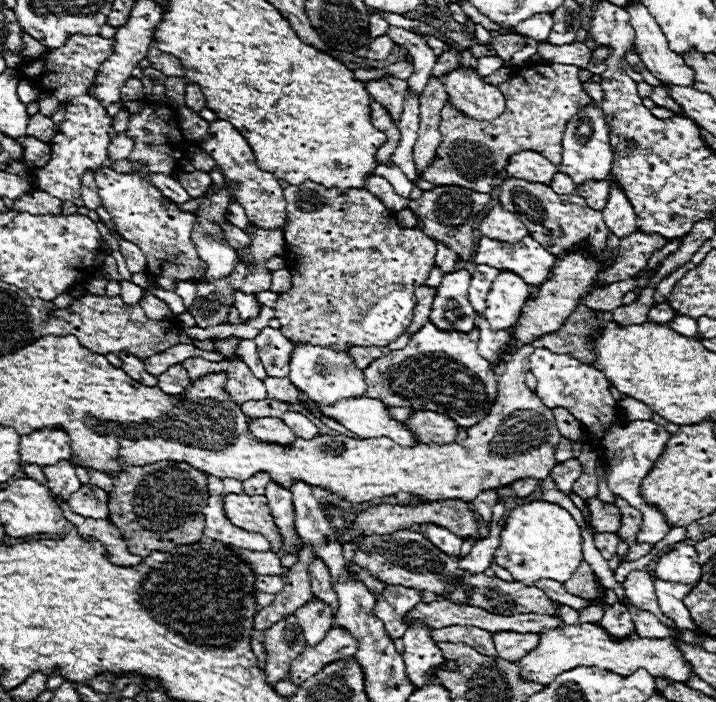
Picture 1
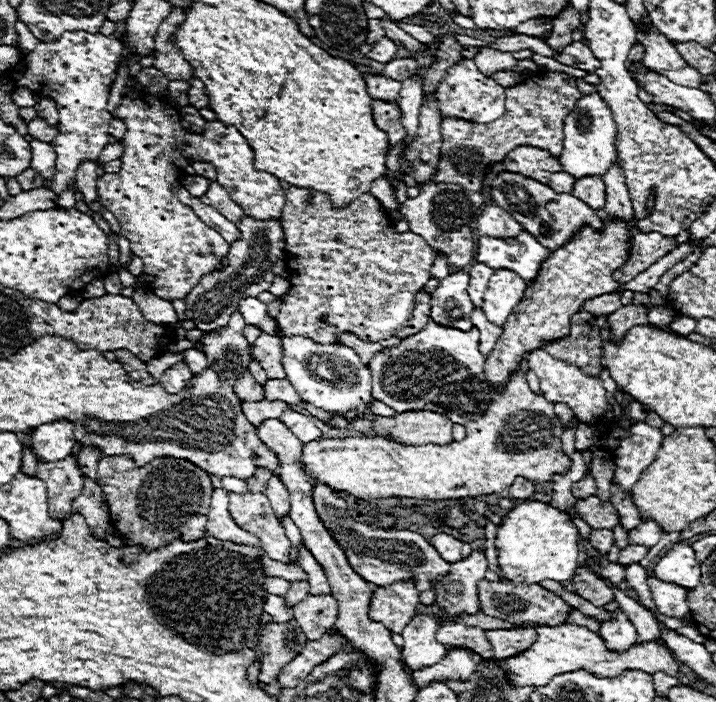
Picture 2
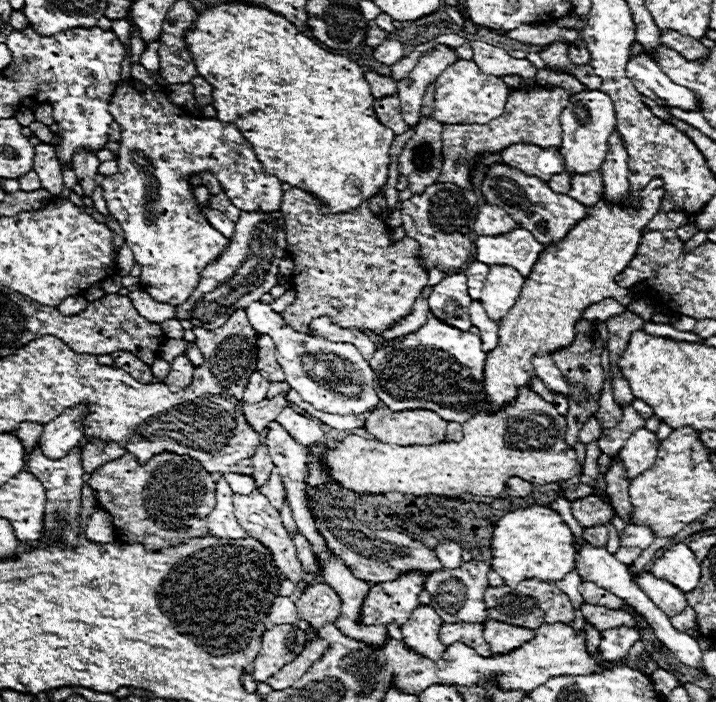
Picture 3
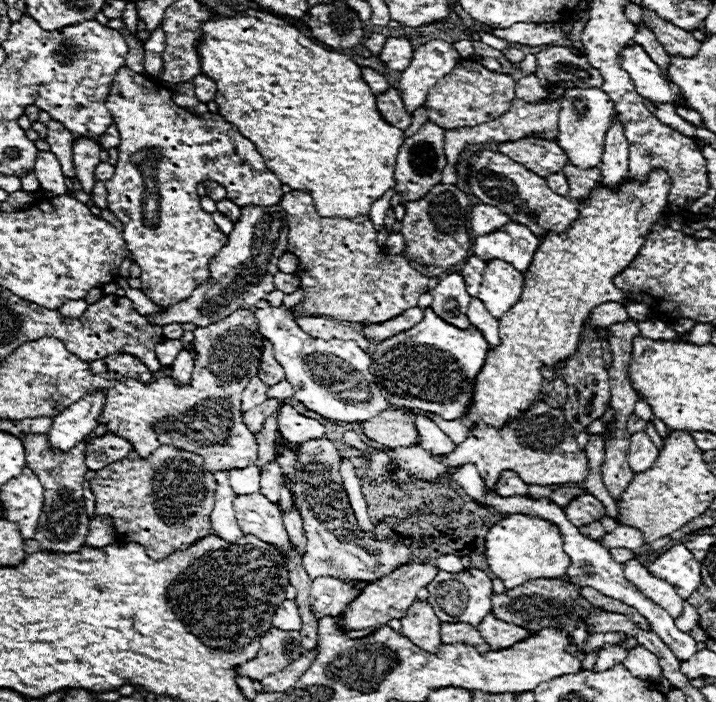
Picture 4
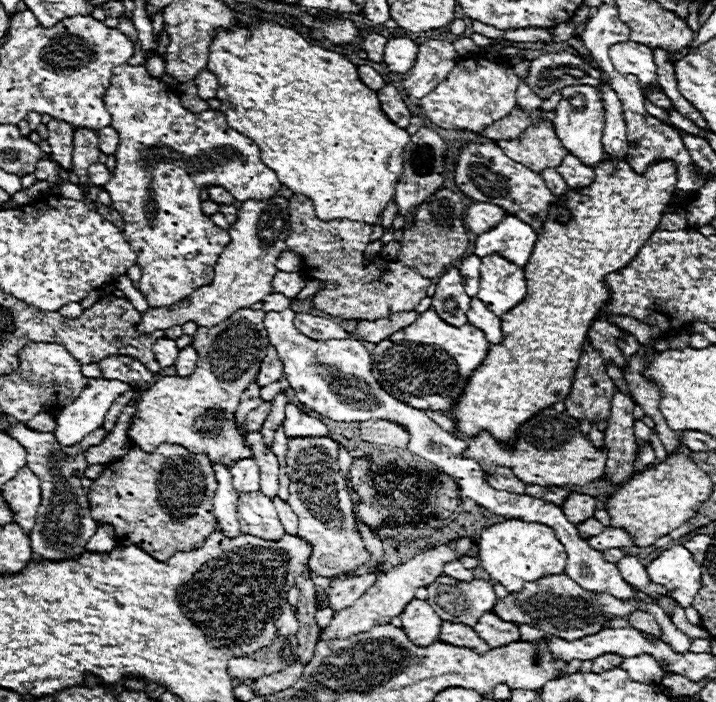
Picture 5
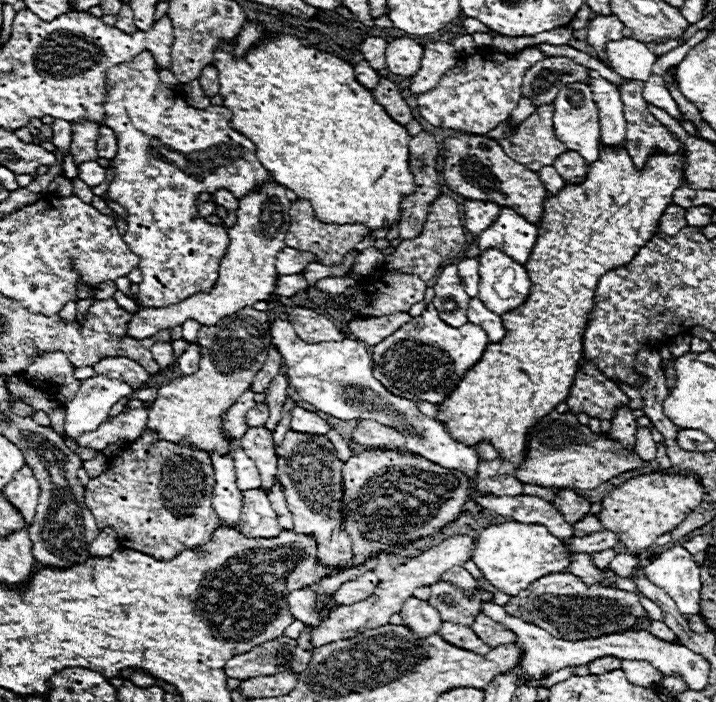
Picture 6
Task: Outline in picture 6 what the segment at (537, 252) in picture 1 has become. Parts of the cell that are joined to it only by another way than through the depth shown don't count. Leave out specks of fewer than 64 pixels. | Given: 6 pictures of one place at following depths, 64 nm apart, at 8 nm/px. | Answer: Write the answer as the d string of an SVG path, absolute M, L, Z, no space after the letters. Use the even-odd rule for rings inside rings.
M502 208L498 220L478 236L480 252L500 248L518 264L526 264L538 238L538 226L524 220L510 208Z

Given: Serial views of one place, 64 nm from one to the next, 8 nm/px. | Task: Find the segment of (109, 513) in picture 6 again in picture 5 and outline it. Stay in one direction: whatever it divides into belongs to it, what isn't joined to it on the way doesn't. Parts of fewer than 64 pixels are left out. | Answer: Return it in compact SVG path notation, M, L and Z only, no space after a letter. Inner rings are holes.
M160 444L150 454L132 446L124 458L106 464L102 474L92 480L88 500L94 520L98 524L112 524L120 546L136 544L152 558L164 562L178 550L192 550L194 546L200 546L202 540L216 530L216 518L212 512L214 492L216 478L208 456L192 454L178 444Z

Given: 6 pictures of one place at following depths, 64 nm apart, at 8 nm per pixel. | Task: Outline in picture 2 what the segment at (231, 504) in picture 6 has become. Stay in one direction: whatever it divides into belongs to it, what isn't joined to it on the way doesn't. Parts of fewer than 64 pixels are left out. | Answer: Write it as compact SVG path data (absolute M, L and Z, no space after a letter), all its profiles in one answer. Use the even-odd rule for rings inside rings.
M216 488L212 494L212 504L206 514L206 536L244 546L256 546L256 548L262 546L256 536L248 534L246 530L238 528L238 524L234 524L228 512L228 492L222 488Z

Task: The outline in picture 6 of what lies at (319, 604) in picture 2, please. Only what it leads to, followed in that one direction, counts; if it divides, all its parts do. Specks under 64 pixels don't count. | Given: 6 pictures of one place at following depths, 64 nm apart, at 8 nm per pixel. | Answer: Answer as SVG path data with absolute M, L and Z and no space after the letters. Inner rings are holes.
M366 572L364 576L360 576L356 580L340 584L338 590L334 592L334 600L338 606L350 606L350 604L370 596L370 590L374 590L376 584L378 584L378 578L374 576L374 572Z

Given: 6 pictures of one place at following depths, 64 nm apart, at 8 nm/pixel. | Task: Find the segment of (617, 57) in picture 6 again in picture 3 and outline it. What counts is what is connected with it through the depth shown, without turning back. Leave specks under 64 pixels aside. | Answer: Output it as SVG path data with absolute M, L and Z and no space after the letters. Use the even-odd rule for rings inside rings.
M648 54L630 56L626 72L642 96L648 96L660 106L676 106L680 110L700 112L700 102L696 94L684 86L674 84L666 74L652 62Z

